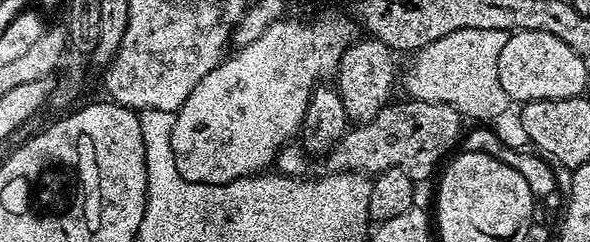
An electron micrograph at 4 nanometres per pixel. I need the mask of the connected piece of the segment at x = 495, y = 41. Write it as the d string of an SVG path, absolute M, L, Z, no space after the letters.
M457 30L453 34L445 34L445 38L437 38L429 46L414 53L411 69L407 72L407 93L412 100L425 102L441 102L453 106L464 118L472 116L475 122L491 122L509 107L505 90L501 90L501 78L497 78L497 58L501 58L501 49L505 47L508 33L501 30Z

